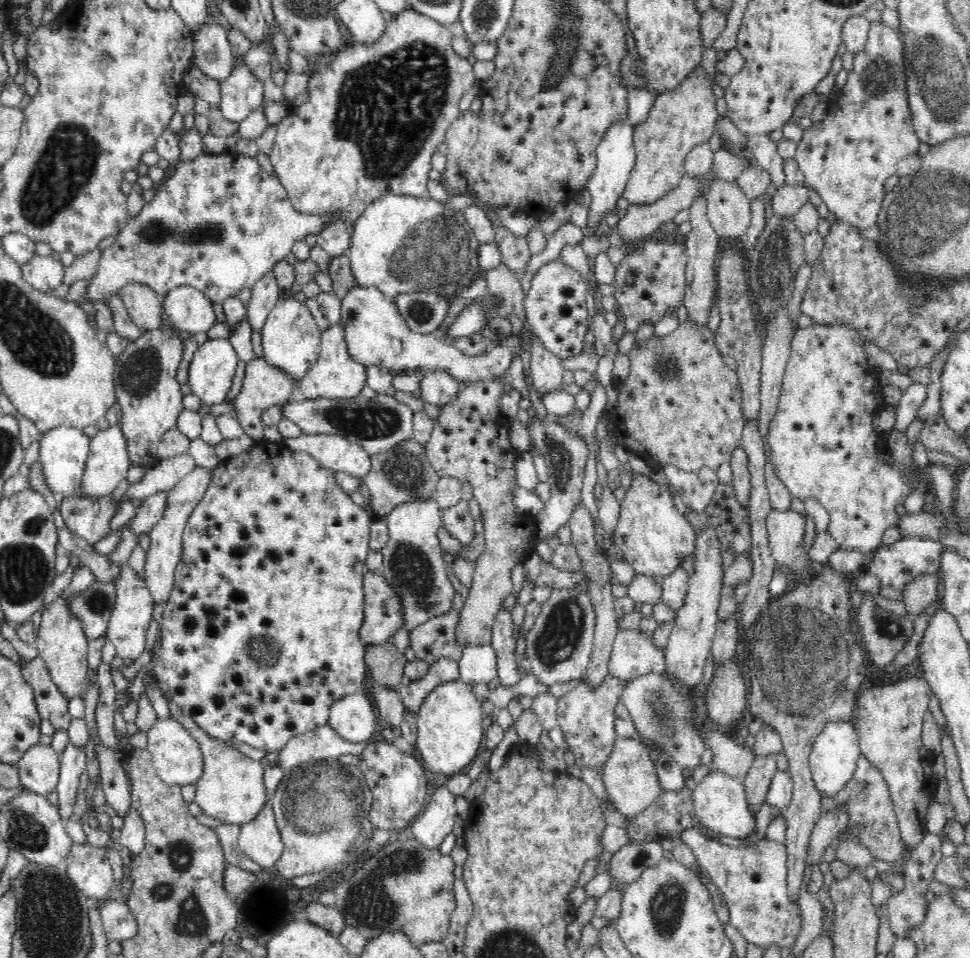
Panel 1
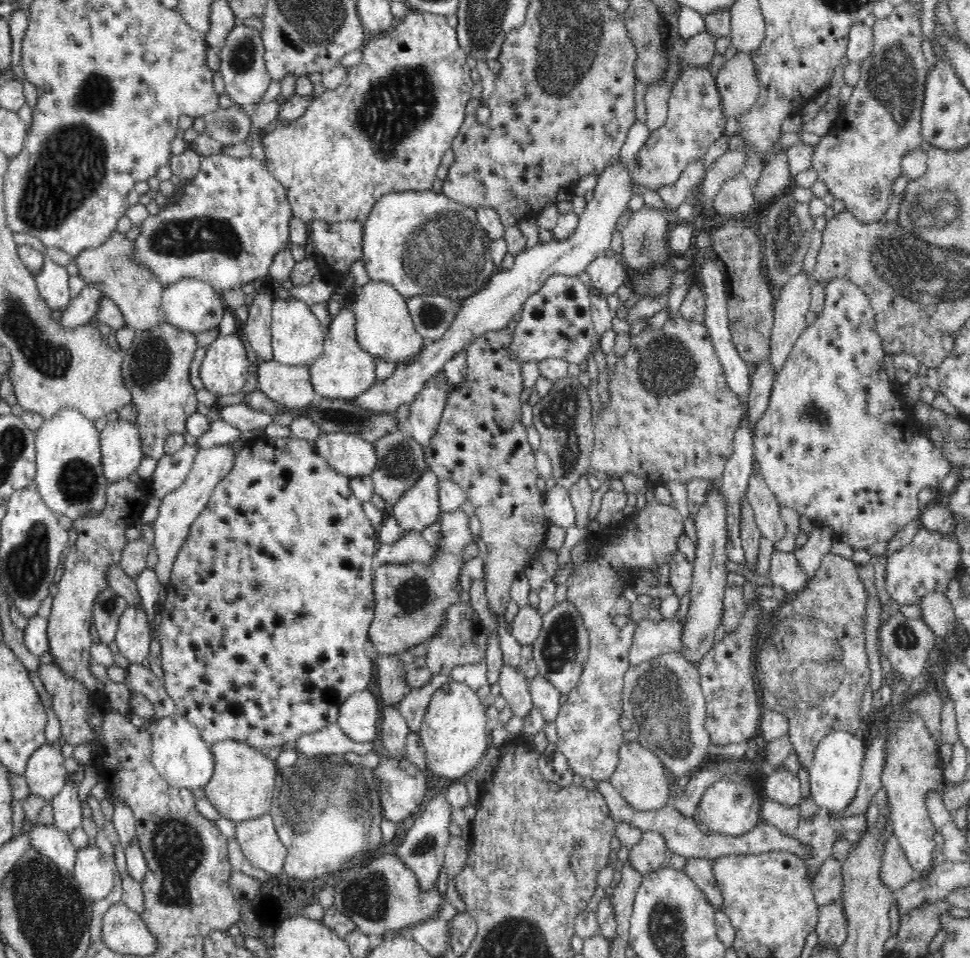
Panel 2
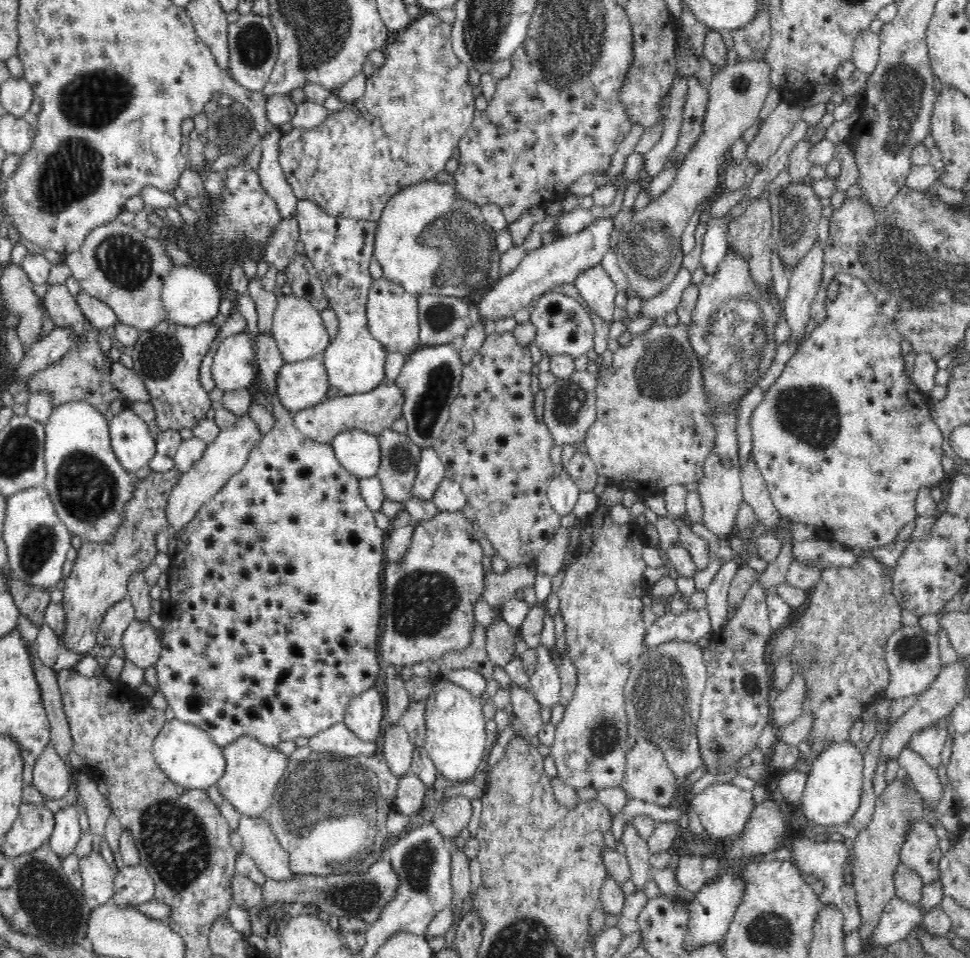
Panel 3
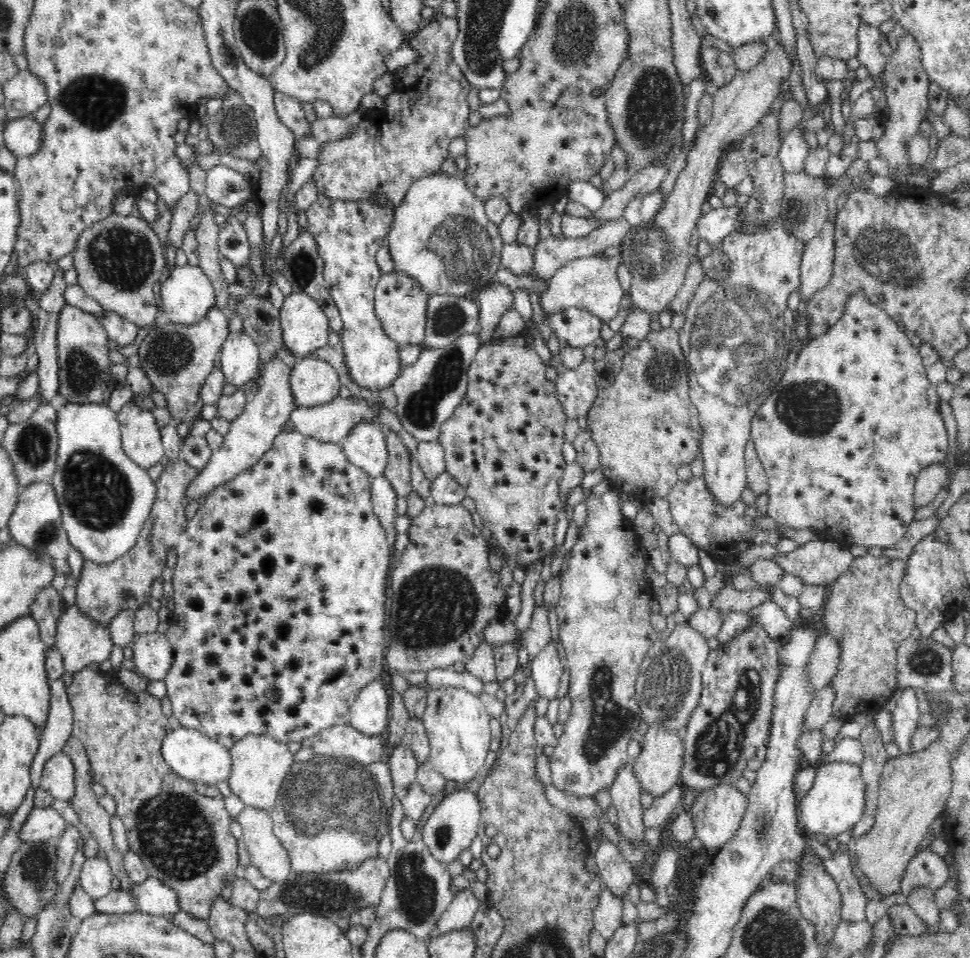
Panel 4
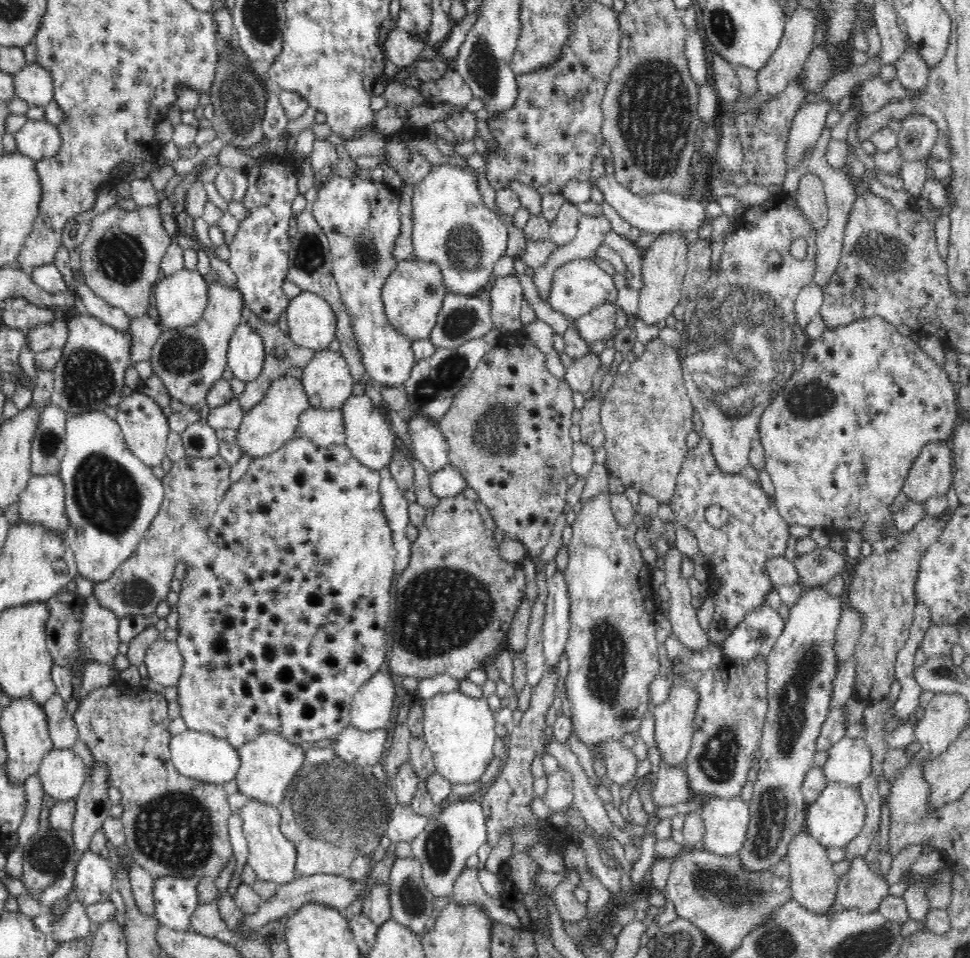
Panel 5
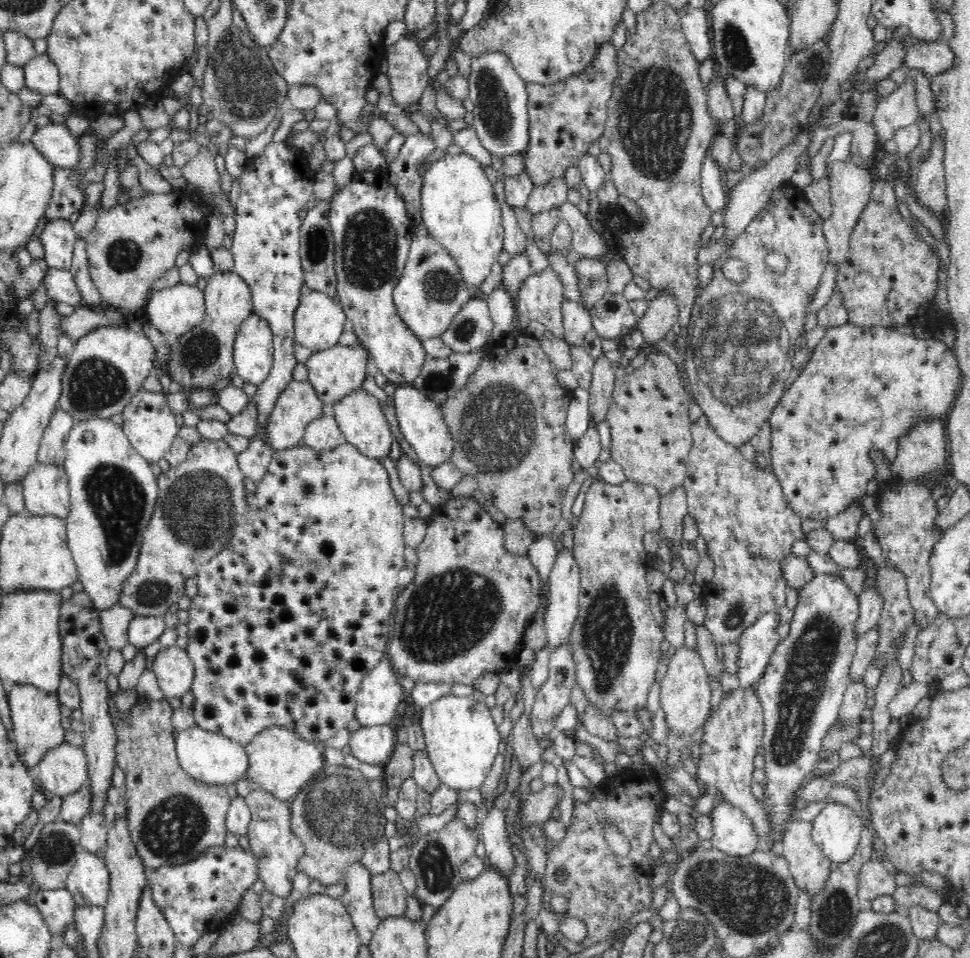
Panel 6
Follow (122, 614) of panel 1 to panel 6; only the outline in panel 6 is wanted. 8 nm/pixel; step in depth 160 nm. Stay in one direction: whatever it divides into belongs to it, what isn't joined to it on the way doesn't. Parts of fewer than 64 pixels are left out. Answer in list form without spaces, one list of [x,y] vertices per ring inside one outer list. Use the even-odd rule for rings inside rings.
[[[176,645],[160,650],[153,660],[152,670],[167,698],[180,699],[192,686],[192,661],[188,653]]]

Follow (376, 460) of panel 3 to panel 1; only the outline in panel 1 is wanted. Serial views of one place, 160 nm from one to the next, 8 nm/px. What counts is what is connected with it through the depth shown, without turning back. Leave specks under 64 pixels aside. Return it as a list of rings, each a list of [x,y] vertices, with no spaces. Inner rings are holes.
[[[304,434],[284,439],[283,444],[293,451],[304,451],[316,458],[326,469],[363,479],[371,470],[371,456],[364,447],[335,434]]]

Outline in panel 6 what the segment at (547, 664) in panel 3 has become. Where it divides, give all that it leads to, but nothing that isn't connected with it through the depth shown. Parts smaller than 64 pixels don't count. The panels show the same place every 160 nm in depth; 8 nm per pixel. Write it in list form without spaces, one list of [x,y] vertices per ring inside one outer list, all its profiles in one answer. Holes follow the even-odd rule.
[[[564,547],[557,552],[549,578],[549,603],[544,617],[546,642],[550,649],[569,644],[571,632],[579,614],[580,577],[577,576],[576,559],[573,549]]]

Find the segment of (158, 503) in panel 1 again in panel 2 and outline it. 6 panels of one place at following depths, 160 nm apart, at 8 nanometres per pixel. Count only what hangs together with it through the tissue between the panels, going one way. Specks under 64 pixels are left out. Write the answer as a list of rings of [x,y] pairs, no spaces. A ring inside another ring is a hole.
[[[152,526],[144,527],[143,533],[134,541],[127,541],[120,556],[121,569],[136,580],[138,574],[146,567],[146,557],[148,550],[155,540],[155,532]]]

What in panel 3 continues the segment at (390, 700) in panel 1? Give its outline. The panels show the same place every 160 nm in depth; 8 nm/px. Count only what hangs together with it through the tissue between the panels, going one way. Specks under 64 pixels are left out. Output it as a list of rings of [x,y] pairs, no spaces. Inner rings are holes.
[[[389,724],[384,731],[383,757],[399,778],[411,770],[414,746],[404,726]]]

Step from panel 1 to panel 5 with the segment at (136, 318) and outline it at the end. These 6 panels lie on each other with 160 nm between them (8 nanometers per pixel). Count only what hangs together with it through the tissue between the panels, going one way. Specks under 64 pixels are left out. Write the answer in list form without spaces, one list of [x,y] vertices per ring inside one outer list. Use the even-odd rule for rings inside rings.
[[[159,205],[140,206],[127,211],[113,206],[96,215],[91,227],[80,245],[81,272],[84,282],[92,292],[108,302],[112,307],[122,309],[130,318],[147,314],[150,296],[155,284],[162,278],[161,260],[170,246],[171,237],[162,225],[162,213]]]

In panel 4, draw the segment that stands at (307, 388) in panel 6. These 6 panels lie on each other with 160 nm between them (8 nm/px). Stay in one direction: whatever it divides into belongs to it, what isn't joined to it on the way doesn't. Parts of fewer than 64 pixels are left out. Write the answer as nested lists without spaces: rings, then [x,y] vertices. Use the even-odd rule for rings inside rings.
[[[277,356],[270,358],[263,370],[260,388],[257,392],[247,397],[242,414],[232,420],[228,434],[224,434],[221,446],[212,450],[212,456],[208,465],[201,474],[193,478],[185,487],[183,498],[185,502],[198,500],[208,492],[212,492],[218,486],[232,480],[236,476],[255,466],[261,456],[272,447],[273,439],[280,430],[284,430],[284,424],[290,420],[290,412],[297,408],[289,385],[290,368]]]

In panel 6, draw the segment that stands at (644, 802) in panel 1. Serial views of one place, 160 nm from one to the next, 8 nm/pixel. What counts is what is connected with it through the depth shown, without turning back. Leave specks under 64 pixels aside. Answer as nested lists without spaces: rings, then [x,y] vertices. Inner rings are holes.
[[[683,644],[677,645],[676,651],[668,660],[666,675],[659,682],[660,702],[666,712],[666,724],[678,734],[693,734],[704,724],[710,709],[710,681],[699,652]]]

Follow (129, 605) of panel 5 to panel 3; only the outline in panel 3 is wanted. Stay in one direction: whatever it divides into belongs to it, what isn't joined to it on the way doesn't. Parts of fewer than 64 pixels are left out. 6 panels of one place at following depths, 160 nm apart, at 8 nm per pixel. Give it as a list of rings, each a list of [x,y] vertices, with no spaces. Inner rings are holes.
[[[176,469],[167,472],[151,473],[145,479],[134,479],[132,498],[124,504],[121,522],[113,528],[111,541],[92,541],[84,539],[70,575],[64,577],[63,631],[60,643],[76,654],[86,654],[97,649],[97,634],[104,614],[114,603],[127,598],[128,580],[134,572],[144,572],[156,556],[156,534],[167,528],[165,510],[167,499],[180,480]]]

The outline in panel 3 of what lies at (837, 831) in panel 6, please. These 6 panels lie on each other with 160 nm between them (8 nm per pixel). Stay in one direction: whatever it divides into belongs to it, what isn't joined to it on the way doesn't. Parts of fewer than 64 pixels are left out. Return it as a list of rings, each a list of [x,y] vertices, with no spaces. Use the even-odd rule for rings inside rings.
[[[842,739],[828,745],[812,763],[801,798],[802,815],[809,824],[837,826],[848,823],[859,810],[865,762],[859,745]]]

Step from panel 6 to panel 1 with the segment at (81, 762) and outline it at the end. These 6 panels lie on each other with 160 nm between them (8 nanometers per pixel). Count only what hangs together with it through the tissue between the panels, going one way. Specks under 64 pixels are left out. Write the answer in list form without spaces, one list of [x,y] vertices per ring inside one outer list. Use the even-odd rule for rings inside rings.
[[[51,745],[31,746],[17,762],[21,786],[47,796],[57,790],[60,760]]]

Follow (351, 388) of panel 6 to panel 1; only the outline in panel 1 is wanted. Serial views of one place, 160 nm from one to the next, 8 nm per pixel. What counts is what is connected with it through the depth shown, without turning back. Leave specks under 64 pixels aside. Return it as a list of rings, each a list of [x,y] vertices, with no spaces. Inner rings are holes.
[[[255,358],[246,366],[246,377],[243,379],[243,383],[240,394],[234,399],[233,416],[236,416],[236,419],[240,421],[248,438],[251,437],[254,440],[264,439],[264,435],[261,434],[261,414],[269,407],[285,405],[292,396],[294,388],[296,388],[294,386],[296,382],[286,377],[284,373],[281,373],[281,370],[276,370],[268,362],[264,362],[264,359]]]

